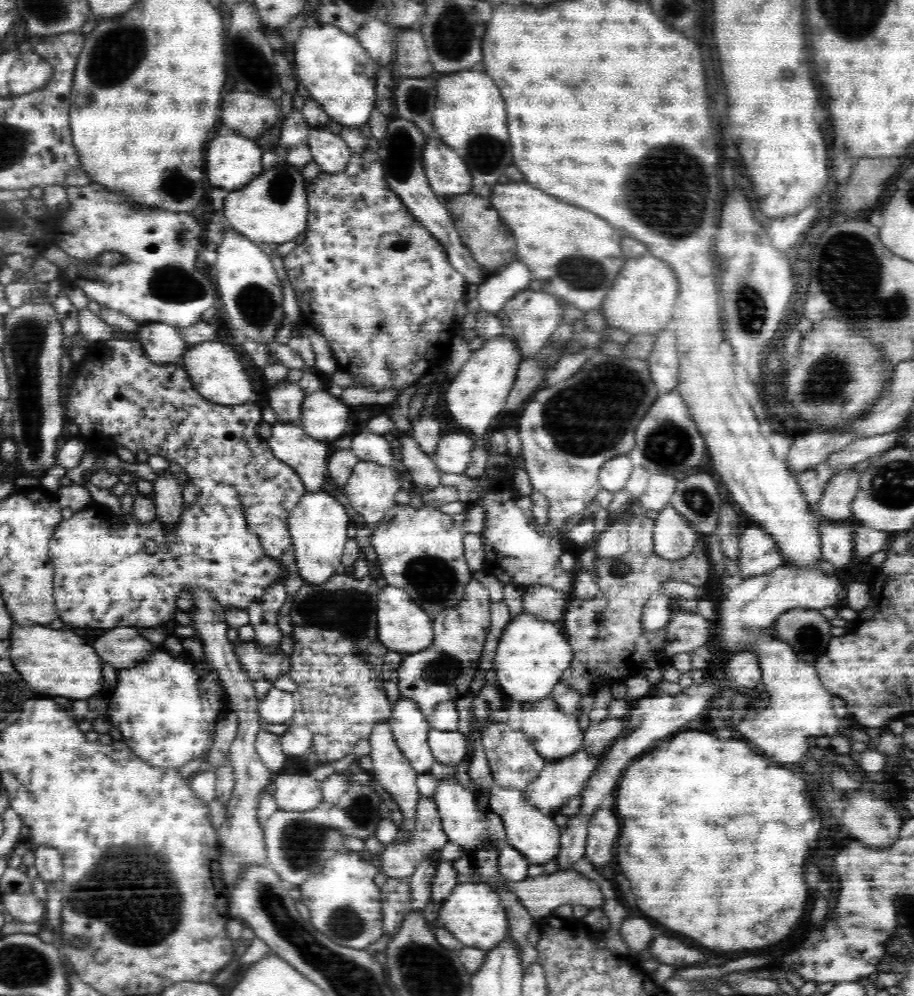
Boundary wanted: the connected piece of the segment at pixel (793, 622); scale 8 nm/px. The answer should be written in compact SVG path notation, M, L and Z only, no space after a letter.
M814 608L788 610L780 614L775 623L775 630L782 642L790 644L796 653L803 654L812 667L820 656L827 654L831 627L829 620Z

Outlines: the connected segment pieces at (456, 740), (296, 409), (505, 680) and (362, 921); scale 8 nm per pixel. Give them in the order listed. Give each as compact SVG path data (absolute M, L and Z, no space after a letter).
M430 729L428 733L428 744L431 753L438 763L446 765L457 765L467 753L466 737L457 730L444 732Z
M298 383L278 384L270 390L271 408L276 410L275 414L278 421L296 422L300 418L302 402L304 402L304 390Z
M526 611L509 620L498 641L493 670L498 674L497 686L522 702L539 704L552 694L564 671L570 667L574 652L564 636L562 626L540 619Z
M348 851L336 855L323 870L306 880L300 890L300 902L308 906L311 925L348 948L366 949L383 935L382 890L374 883L379 869L372 857Z

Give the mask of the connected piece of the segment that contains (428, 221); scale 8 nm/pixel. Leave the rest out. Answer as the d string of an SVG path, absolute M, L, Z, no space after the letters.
M392 120L388 124L386 136L380 140L380 148L377 150L383 164L384 176L388 178L386 182L392 186L391 190L403 200L404 206L413 214L414 218L440 241L441 246L448 252L450 266L464 275L469 283L480 284L482 279L488 277L482 272L483 269L475 261L475 257L471 255L470 249L463 243L458 229L455 228L454 220L450 216L450 209L446 208L442 197L432 191L424 172L421 162L424 144L425 136L416 124L412 124L408 120Z

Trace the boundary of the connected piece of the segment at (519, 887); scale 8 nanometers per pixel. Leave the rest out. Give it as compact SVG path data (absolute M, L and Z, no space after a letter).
M572 869L571 871L558 871L554 874L545 874L539 877L527 877L520 882L506 881L500 884L506 885L516 897L520 899L520 903L526 907L526 910L538 922L554 913L554 910L564 904L582 904L592 909L594 907L602 907L604 895L600 891L599 884L590 880L584 875Z

